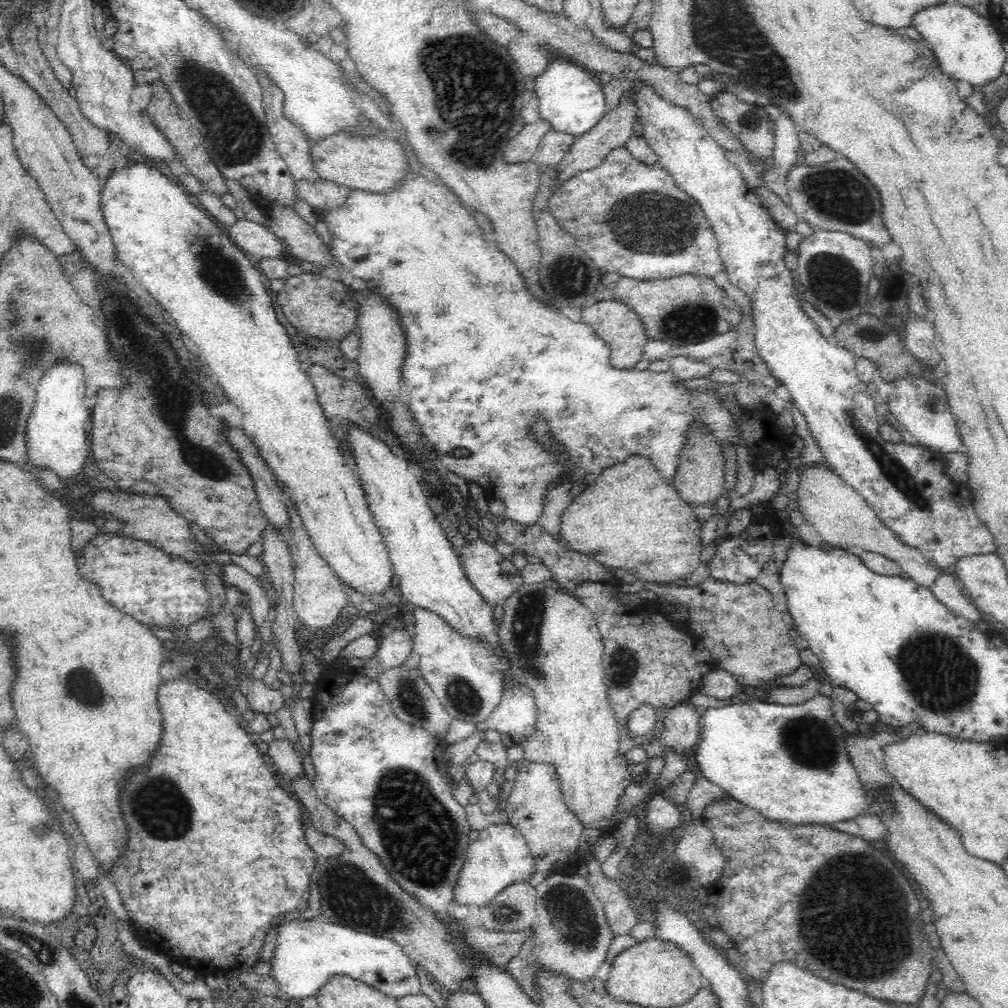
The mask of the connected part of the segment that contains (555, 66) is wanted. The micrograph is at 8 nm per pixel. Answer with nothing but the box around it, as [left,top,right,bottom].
[533,52,608,138]

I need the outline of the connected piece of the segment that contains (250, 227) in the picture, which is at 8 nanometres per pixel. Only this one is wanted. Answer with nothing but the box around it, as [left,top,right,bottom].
[225,219,284,258]

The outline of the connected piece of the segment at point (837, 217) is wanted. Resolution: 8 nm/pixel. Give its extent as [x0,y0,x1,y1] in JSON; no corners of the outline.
[787,160,892,249]

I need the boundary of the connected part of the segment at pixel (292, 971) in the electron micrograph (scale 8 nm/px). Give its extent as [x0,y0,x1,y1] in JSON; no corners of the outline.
[271,919,421,1000]

